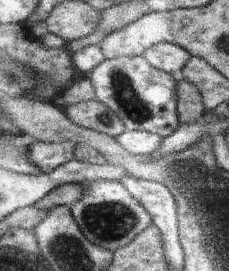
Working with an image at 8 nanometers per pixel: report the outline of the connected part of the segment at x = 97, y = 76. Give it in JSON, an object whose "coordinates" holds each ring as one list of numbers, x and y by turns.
{"coordinates":[[141,52,134,58,105,58,90,72,90,82,96,98,122,120,126,131,152,132,166,138,178,128,176,82,170,74,152,68]]}

